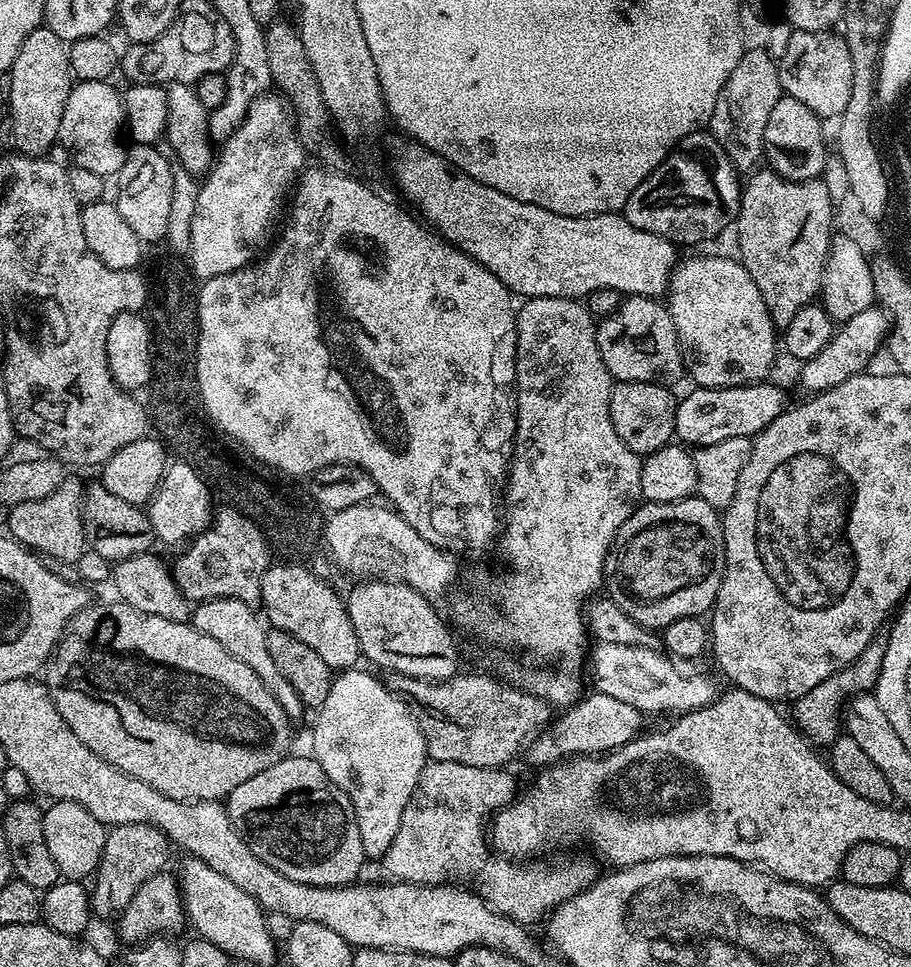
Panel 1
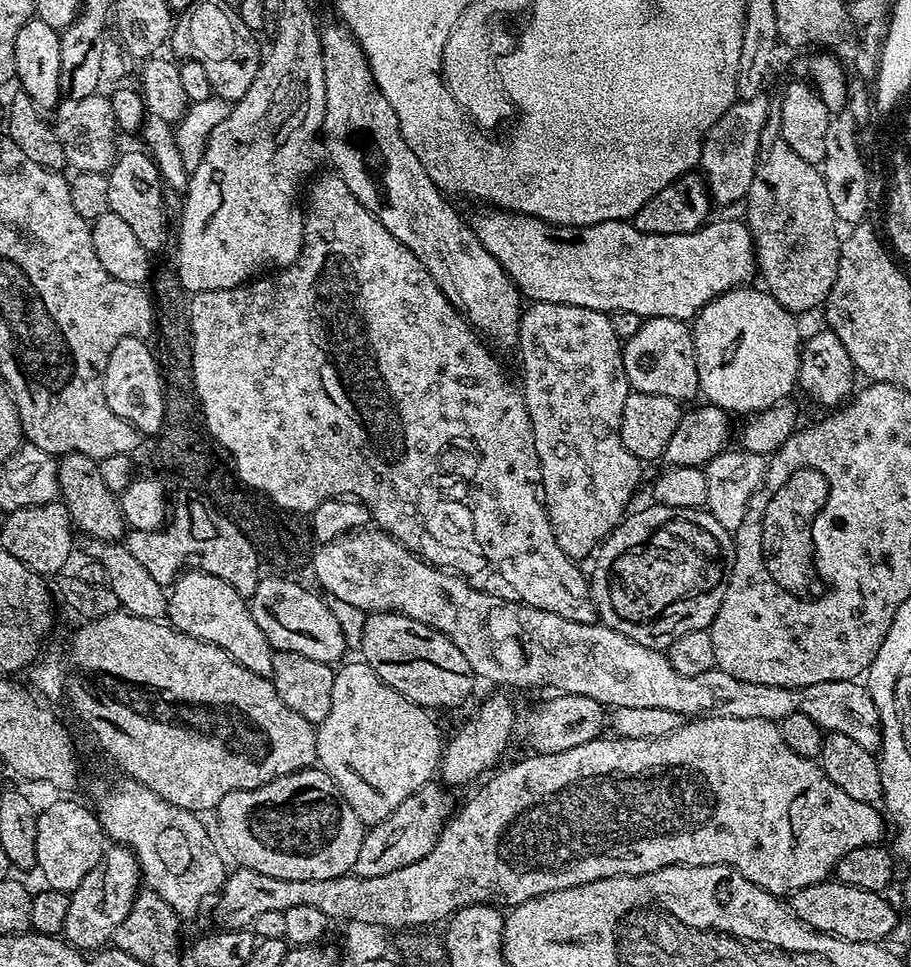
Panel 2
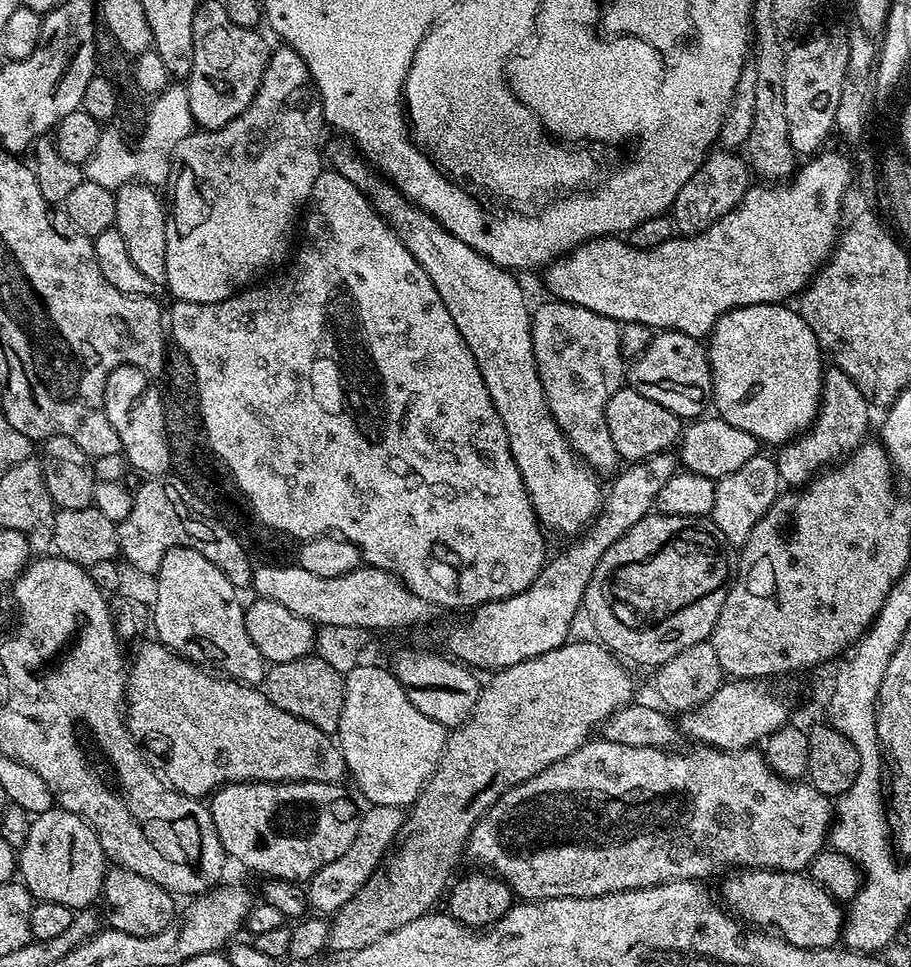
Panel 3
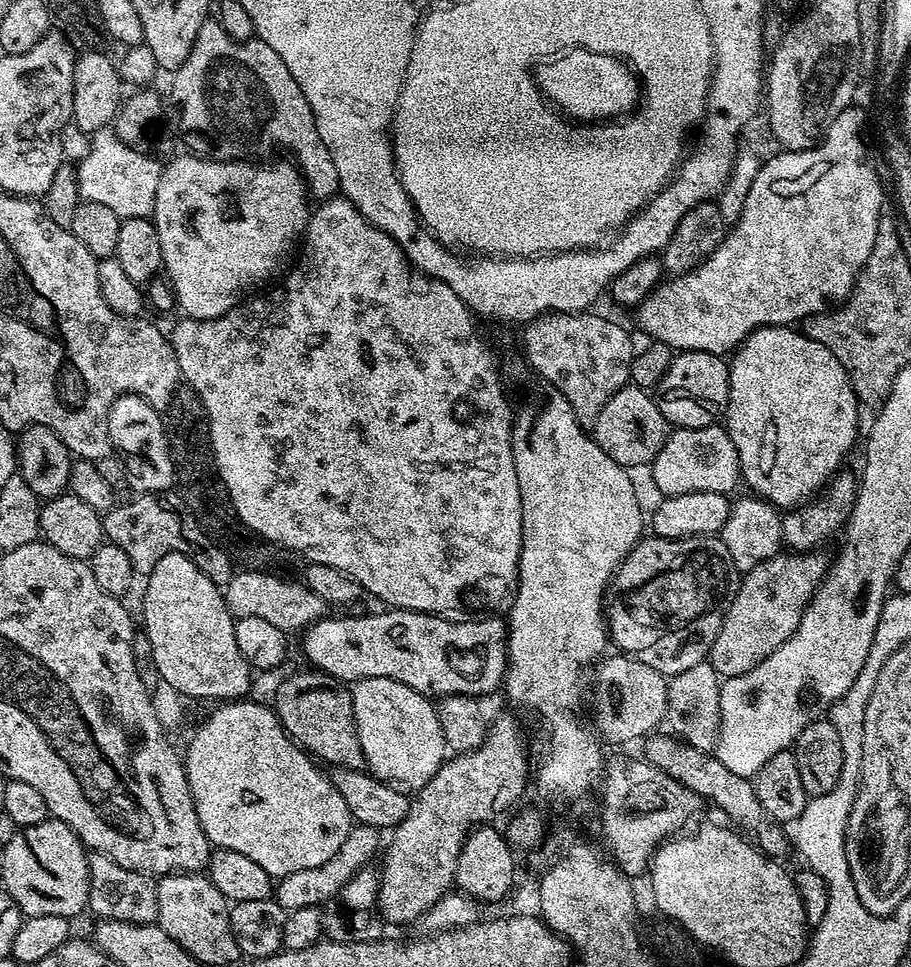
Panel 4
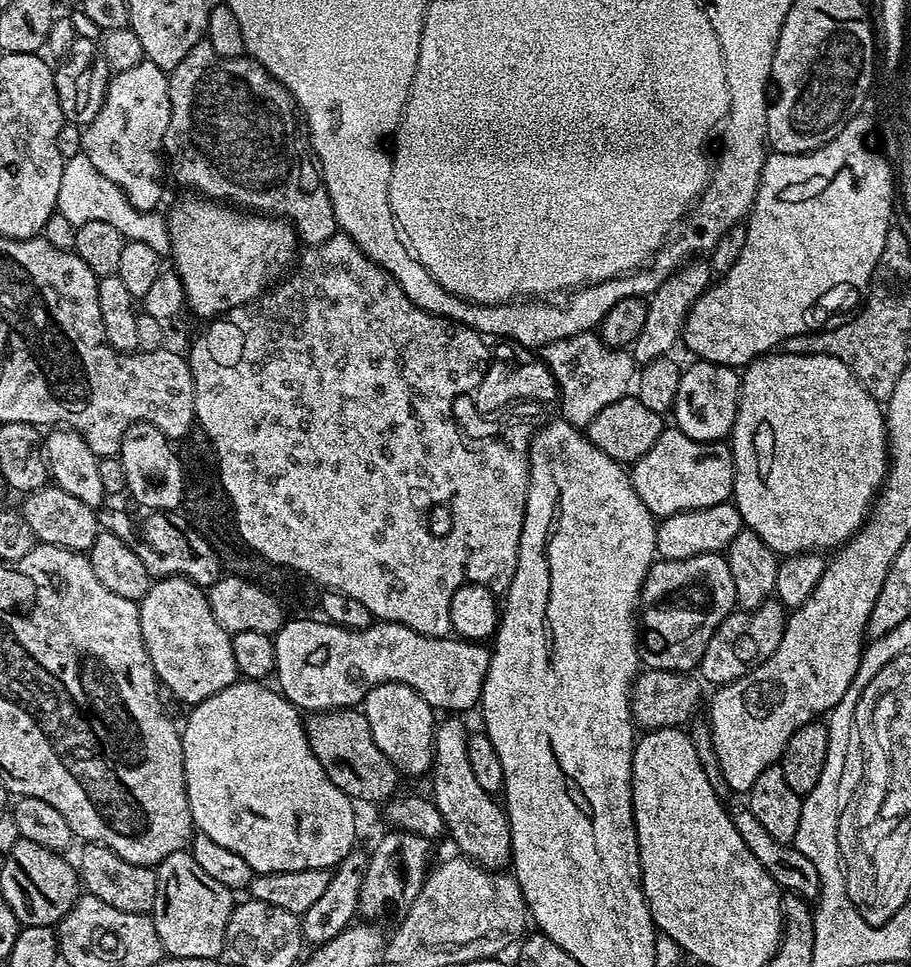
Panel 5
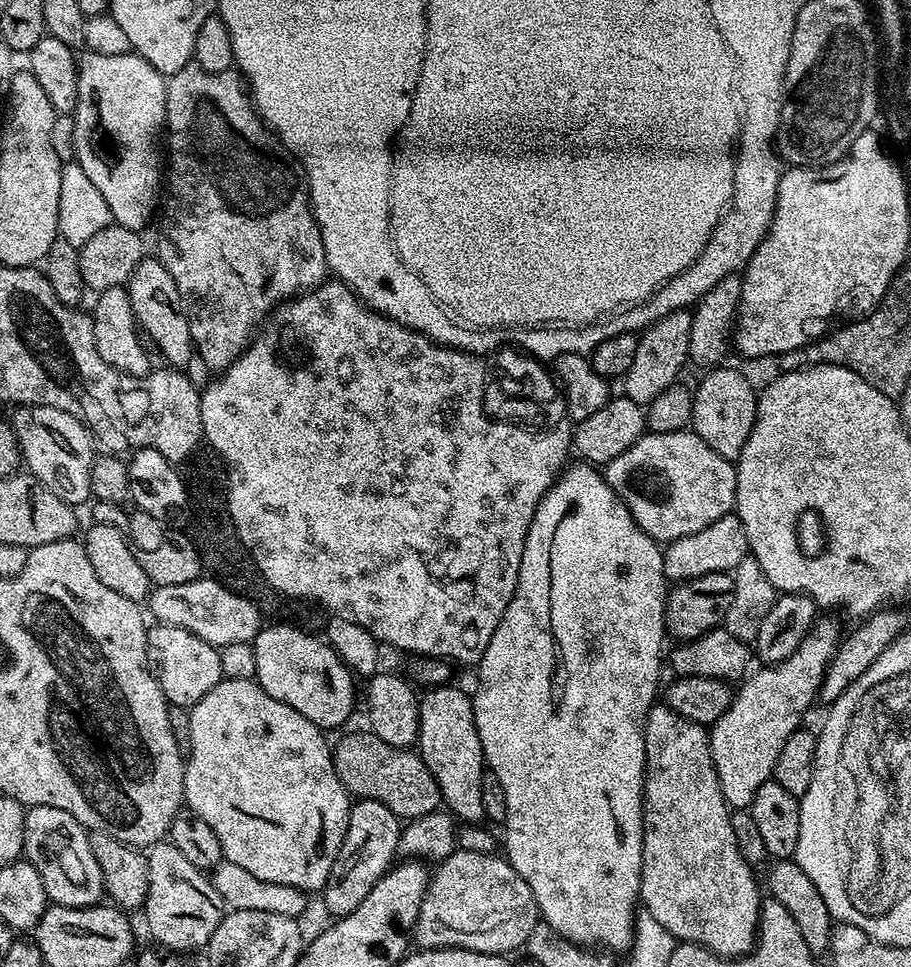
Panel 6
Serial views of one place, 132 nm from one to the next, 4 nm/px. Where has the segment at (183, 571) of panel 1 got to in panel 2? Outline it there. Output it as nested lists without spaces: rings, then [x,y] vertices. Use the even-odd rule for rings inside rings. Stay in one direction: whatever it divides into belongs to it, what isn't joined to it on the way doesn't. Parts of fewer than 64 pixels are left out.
[[[184,500],[180,504],[171,501],[170,519],[156,530],[132,530],[127,533],[126,543],[130,554],[154,578],[154,582],[171,586],[176,577],[189,568],[197,572],[214,574],[222,582],[230,582],[234,590],[245,598],[251,598],[262,579],[262,557],[248,540],[248,535],[228,516],[220,520],[223,512],[214,504],[211,508],[196,508],[192,512],[192,524],[184,525]]]

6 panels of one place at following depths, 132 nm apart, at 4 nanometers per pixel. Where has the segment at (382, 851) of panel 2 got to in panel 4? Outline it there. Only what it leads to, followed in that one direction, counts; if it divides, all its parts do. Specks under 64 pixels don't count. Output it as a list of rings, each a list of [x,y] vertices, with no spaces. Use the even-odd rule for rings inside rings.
[[[356,824],[350,830],[350,834],[346,834],[346,842],[342,842],[338,854],[334,854],[330,862],[322,862],[322,866],[310,866],[310,870],[294,870],[294,874],[279,877],[274,888],[274,899],[288,912],[303,908],[320,908],[327,900],[327,904],[335,901],[346,884],[354,878],[354,874],[358,874],[373,863],[376,851],[378,856],[382,848],[380,836],[382,836],[381,829]]]

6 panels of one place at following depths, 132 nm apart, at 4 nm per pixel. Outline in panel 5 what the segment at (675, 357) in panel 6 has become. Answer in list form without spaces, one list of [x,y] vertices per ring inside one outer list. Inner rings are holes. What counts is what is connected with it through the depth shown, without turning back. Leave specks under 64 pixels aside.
[[[692,258],[680,265],[675,274],[658,290],[654,290],[647,297],[648,309],[646,310],[646,323],[642,326],[642,334],[638,334],[635,344],[630,351],[636,359],[637,365],[649,364],[651,360],[657,360],[660,356],[667,356],[673,350],[675,344],[681,343],[684,335],[684,323],[698,298],[713,283],[714,273],[711,263],[704,258]]]

